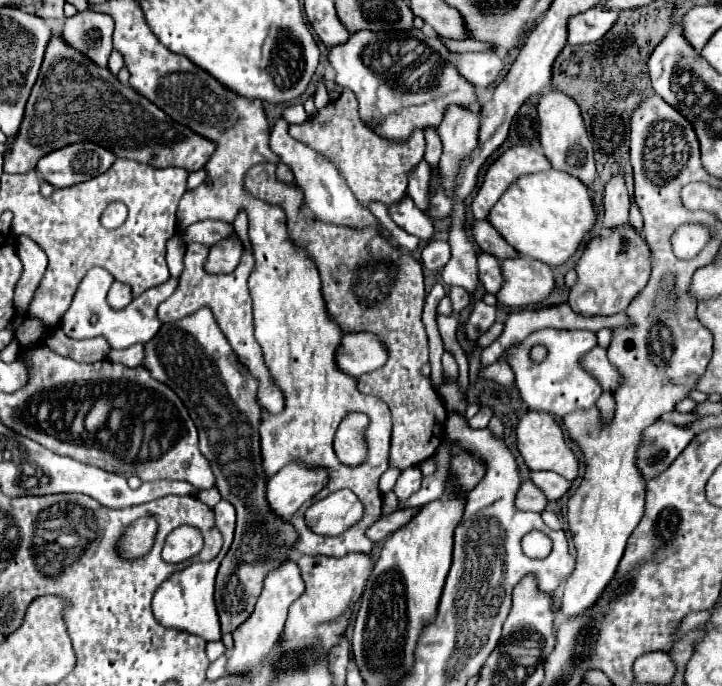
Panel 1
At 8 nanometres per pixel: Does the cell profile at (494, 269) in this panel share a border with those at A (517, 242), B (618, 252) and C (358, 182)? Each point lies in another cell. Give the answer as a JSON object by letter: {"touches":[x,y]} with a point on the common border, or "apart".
{"A":"apart","B":"apart","C":"apart"}

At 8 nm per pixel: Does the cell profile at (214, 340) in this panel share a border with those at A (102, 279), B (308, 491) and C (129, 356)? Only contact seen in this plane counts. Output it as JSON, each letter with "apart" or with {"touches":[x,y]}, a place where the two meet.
{"A":{"touches":[154,334]},"B":{"touches":[269,503]},"C":{"touches":[144,354]}}

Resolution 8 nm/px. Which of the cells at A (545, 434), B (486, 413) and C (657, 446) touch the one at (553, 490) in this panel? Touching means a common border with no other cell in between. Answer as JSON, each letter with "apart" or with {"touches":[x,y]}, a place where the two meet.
{"A":{"touches":[555,472]},"B":"apart","C":"apart"}

